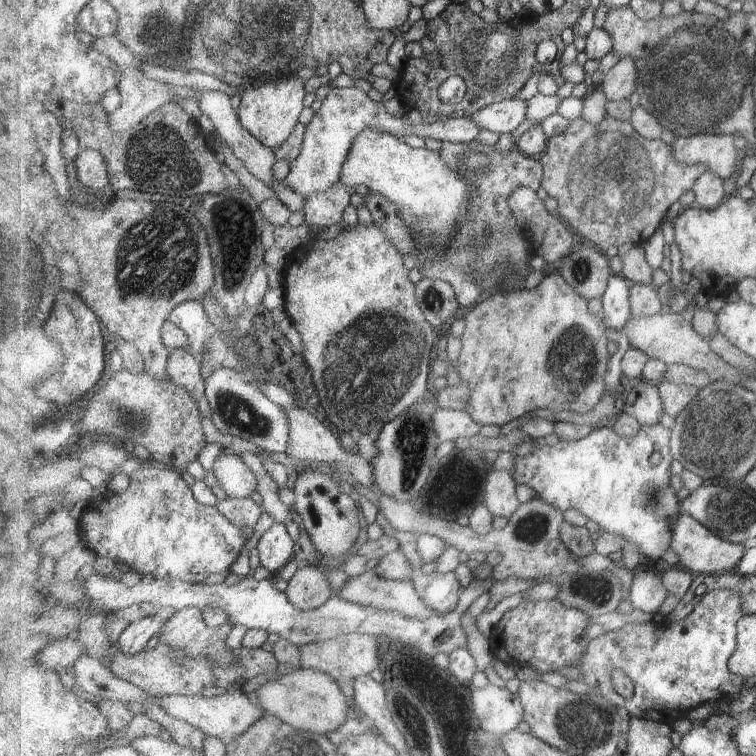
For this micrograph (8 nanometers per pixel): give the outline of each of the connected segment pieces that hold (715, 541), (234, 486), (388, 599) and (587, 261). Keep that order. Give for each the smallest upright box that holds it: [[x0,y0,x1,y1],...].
[[671,512,746,575],[213,449,257,498],[335,571,434,621],[558,241,613,298]]

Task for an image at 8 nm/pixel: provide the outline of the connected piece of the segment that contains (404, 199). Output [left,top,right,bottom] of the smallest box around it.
[340,129,471,272]

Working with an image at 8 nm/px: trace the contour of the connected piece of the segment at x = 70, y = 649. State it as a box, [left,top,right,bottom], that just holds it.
[39,639,86,670]

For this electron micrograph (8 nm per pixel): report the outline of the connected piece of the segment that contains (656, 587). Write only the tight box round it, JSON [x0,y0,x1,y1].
[629,567,670,614]

